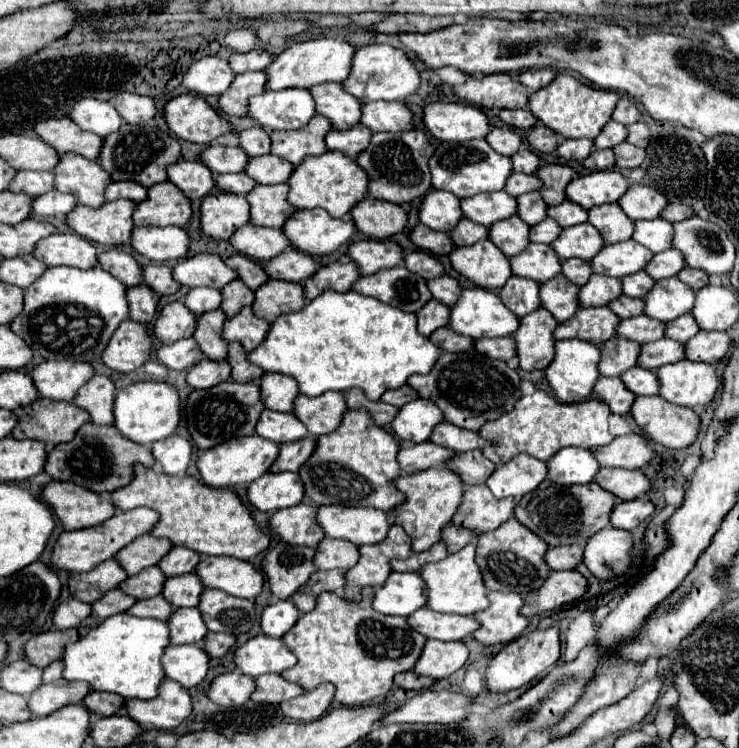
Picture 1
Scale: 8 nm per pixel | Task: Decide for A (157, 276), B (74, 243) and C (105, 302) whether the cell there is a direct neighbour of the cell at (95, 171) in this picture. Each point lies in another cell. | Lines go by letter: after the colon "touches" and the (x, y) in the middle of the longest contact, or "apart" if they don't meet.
A: apart
B: apart
C: apart

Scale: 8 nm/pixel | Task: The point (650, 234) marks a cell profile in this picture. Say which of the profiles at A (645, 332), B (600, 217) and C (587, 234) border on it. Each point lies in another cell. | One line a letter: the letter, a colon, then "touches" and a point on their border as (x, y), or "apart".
A: apart
B: touches (633, 229)
C: apart

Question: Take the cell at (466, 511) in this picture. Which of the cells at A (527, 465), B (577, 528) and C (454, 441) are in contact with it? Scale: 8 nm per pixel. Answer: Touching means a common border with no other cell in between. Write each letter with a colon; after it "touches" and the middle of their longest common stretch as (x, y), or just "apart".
A: touches (497, 496)
B: touches (514, 507)
C: apart

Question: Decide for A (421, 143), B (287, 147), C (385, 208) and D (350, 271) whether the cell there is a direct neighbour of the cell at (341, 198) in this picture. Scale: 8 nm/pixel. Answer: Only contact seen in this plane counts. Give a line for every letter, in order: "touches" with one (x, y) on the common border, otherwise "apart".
A: touches (367, 174)
B: touches (310, 155)
C: touches (357, 204)
D: apart

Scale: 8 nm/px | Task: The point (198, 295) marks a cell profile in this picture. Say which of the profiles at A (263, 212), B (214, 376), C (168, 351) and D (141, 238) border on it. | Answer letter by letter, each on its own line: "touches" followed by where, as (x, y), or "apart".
A: apart
B: apart
C: apart
D: apart

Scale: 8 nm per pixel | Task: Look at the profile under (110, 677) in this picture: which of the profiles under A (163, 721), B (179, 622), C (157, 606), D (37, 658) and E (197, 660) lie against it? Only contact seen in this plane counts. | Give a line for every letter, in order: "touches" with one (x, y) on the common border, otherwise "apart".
A: touches (148, 699)
B: touches (169, 631)
C: touches (146, 617)
D: touches (67, 644)
E: touches (161, 660)

